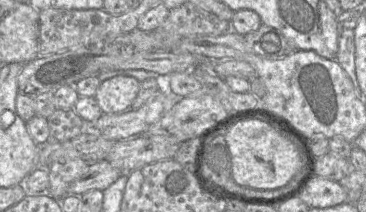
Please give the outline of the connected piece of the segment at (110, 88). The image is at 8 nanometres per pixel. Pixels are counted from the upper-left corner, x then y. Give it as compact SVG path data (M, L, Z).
M117 75L102 81L94 97L103 113L121 113L131 108L139 89L136 78Z

